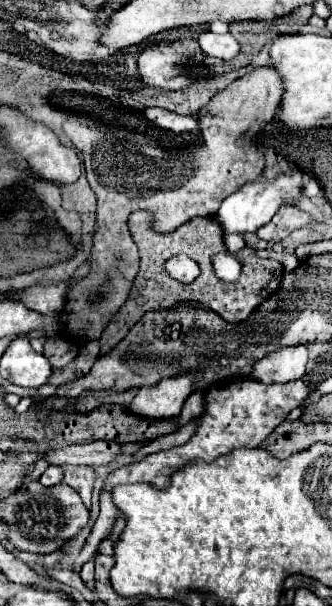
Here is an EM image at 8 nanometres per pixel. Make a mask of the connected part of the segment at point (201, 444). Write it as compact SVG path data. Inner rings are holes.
M239 376L239 378L229 378L223 382L211 384L203 392L205 410L201 416L197 416L197 430L183 446L177 446L171 450L161 450L157 454L149 454L141 462L135 462L131 466L123 466L123 468L119 468L107 476L103 492L101 492L101 514L99 514L97 522L93 524L91 534L89 534L81 554L73 562L73 572L79 574L81 566L95 558L99 542L109 538L115 520L121 516L119 508L115 504L111 504L113 486L147 482L155 488L167 488L171 474L175 474L177 470L183 470L191 462L197 462L197 460L213 462L215 458L227 456L237 448L259 448L261 442L267 440L267 436L287 418L287 414L307 400L309 390L311 390L311 386L305 378L293 380L287 384L261 384L253 378L241 378Z

